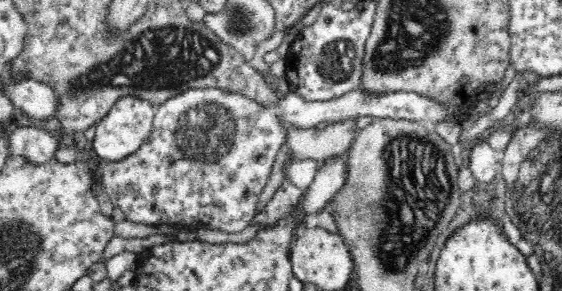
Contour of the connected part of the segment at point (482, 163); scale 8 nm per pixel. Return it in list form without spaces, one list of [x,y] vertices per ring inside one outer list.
[[[487,141],[473,142],[467,147],[466,155],[469,156],[469,165],[477,181],[490,183],[499,172],[495,151]]]

